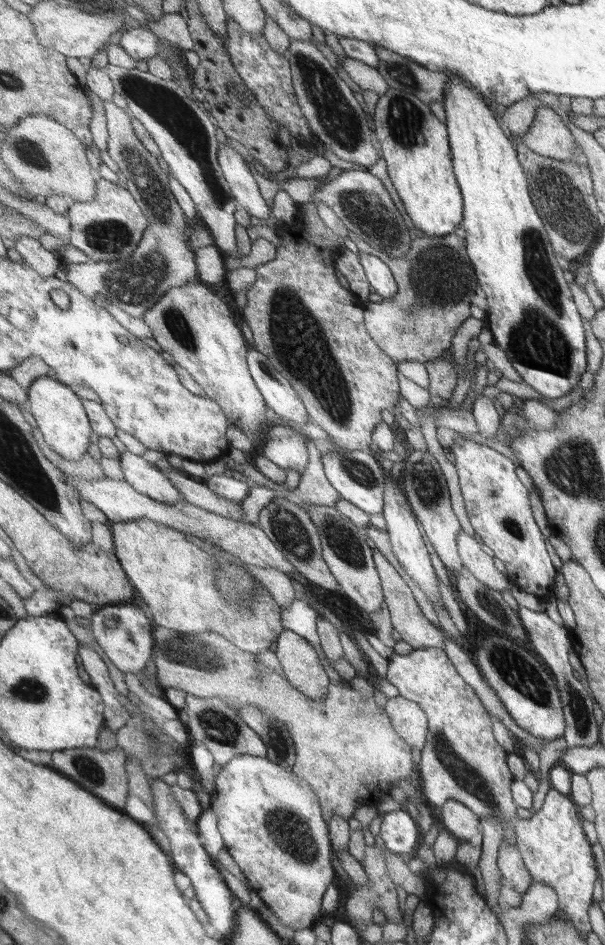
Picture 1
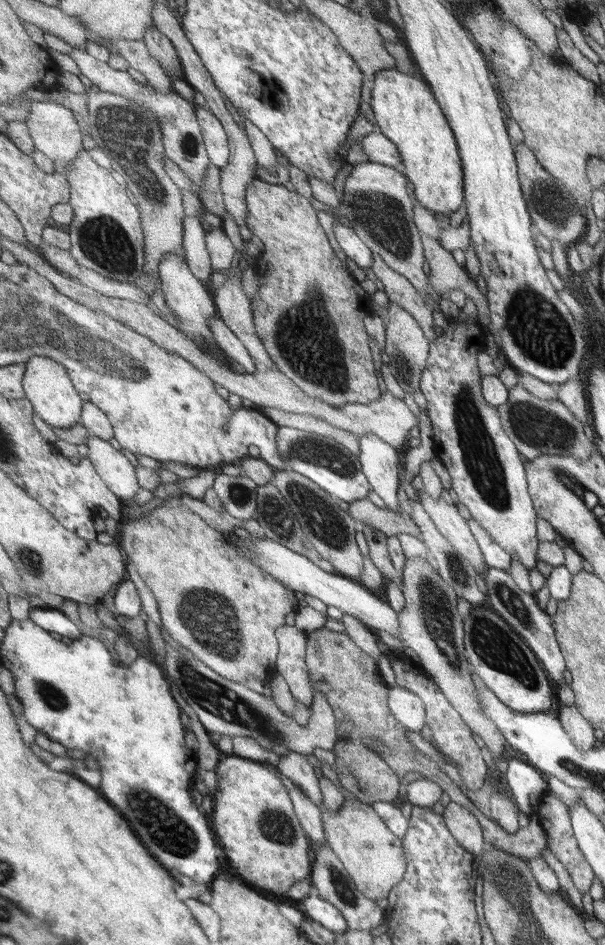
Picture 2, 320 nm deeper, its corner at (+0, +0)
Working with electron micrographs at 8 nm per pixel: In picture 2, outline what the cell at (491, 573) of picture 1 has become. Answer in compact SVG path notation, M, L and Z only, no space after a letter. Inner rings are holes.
M421 491L418 497L434 520L437 529L457 548L457 551L472 562L479 574L485 577L489 566L484 552L475 539L468 520L465 520L457 510L457 503L452 505L441 497L433 498L427 491Z

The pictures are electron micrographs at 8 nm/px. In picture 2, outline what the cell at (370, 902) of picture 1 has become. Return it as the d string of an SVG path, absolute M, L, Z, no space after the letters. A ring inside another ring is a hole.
M349 800L336 812L331 812L323 802L320 804L326 842L344 862L360 892L367 898L388 898L391 890L405 879L408 860L400 839L377 814L372 805Z

